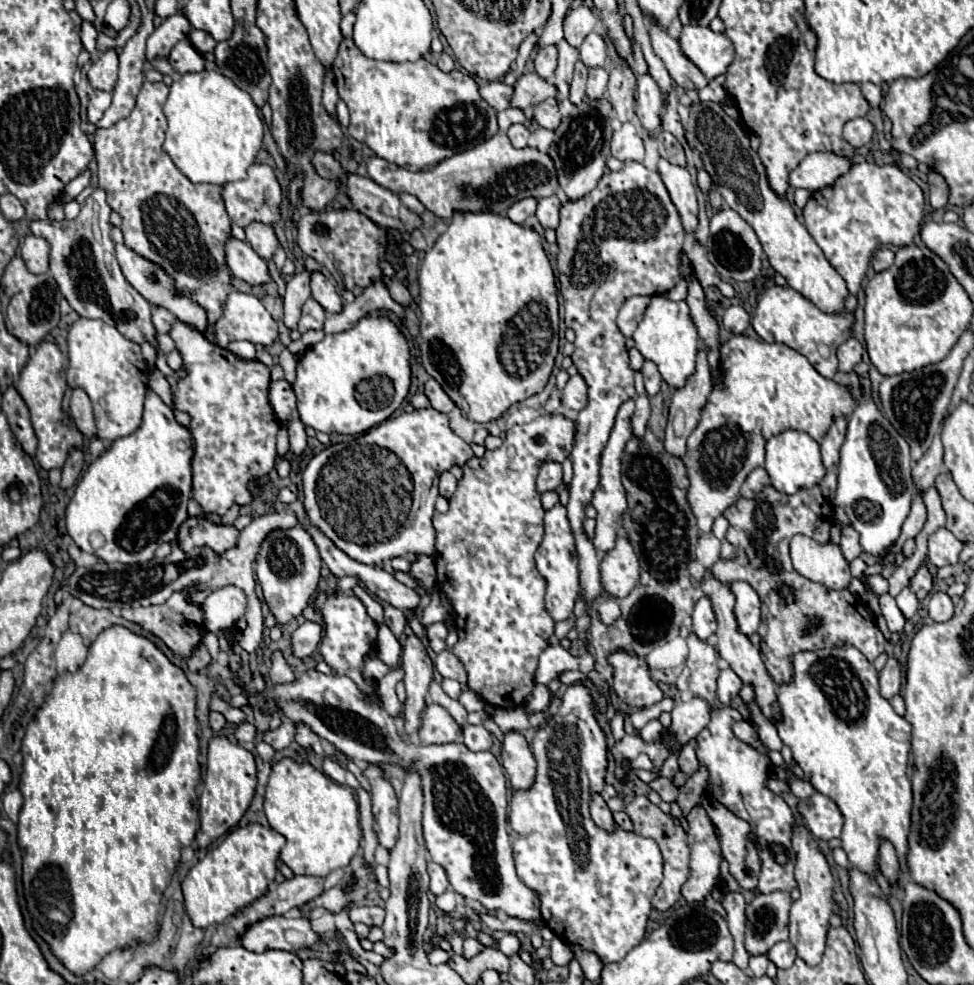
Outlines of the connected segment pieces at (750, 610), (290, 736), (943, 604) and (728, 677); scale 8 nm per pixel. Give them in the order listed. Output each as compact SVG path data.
M742 581L730 585L734 589L734 617L738 617L738 631L750 637L760 625L760 599L756 591Z
M284 721L278 729L274 731L266 731L264 733L264 741L268 745L272 745L276 751L288 747L294 741L294 725L290 721Z
M932 593L928 613L936 623L950 621L950 617L954 617L954 603L946 593Z
M728 667L720 673L718 677L718 699L724 703L724 705L730 705L730 701L734 697L738 697L738 691L742 689L742 681L740 677Z

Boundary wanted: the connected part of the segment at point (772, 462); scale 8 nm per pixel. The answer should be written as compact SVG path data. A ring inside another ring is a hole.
M794 429L782 431L766 443L766 465L764 467L772 479L772 487L784 493L796 493L798 489L810 489L818 485L826 475L826 467L822 465L818 441L814 441L808 433L794 431Z

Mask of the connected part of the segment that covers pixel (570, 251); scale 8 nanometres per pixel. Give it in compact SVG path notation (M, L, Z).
M628 161L624 169L606 173L586 197L560 207L556 235L560 247L558 281L564 297L566 325L576 333L572 361L588 385L588 407L576 417L576 443L570 455L574 479L566 509L576 537L582 599L592 607L604 589L598 569L600 559L592 539L584 531L586 505L590 505L590 497L598 489L598 457L602 457L602 449L614 427L616 411L628 397L636 397L634 371L628 365L628 351L624 347L624 335L616 327L616 315L628 297L662 295L682 279L686 231L660 173L646 169L642 163Z

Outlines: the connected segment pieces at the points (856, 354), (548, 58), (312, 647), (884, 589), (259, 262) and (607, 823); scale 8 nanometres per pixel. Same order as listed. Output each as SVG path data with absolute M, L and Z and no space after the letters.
M854 337L846 339L836 351L838 361L840 361L840 371L846 371L846 373L852 371L852 367L862 361L862 353L864 353L864 349Z
M554 45L540 47L538 53L536 53L536 57L534 57L534 67L536 67L536 73L542 79L552 81L554 69L556 69L556 47Z
M302 623L294 633L292 633L292 653L298 659L304 659L316 651L316 645L320 643L320 631L322 627L318 623Z
M870 575L870 577L868 577L868 589L874 591L876 595L883 595L888 593L888 581L886 581L882 575Z
M228 237L224 245L224 255L234 277L240 277L252 285L264 285L270 281L266 261L258 257L258 253L248 243L236 237Z
M594 795L592 801L590 801L590 815L592 815L592 821L602 827L604 831L612 833L616 829L616 823L614 823L614 817L612 817L612 811L608 809L608 805L604 803L604 799L600 795Z

